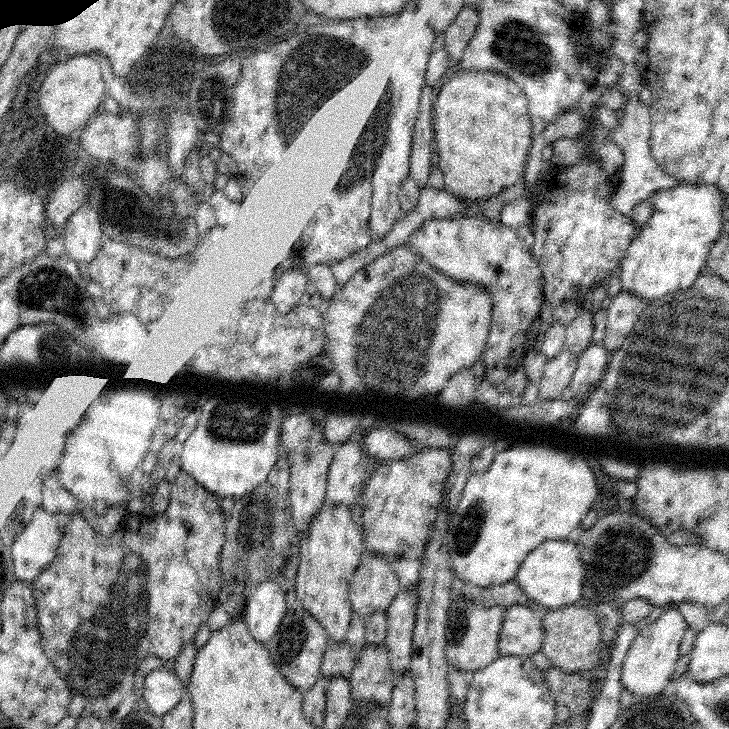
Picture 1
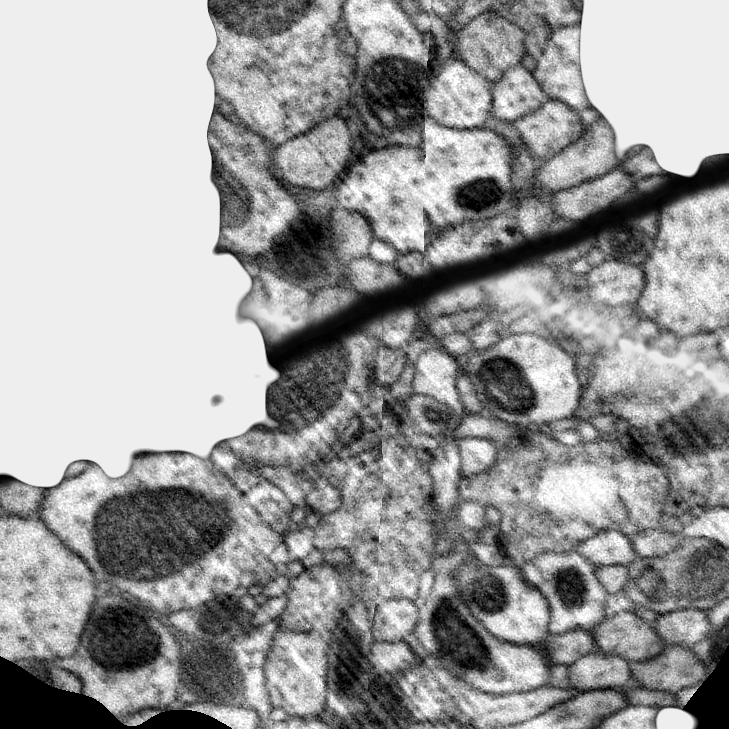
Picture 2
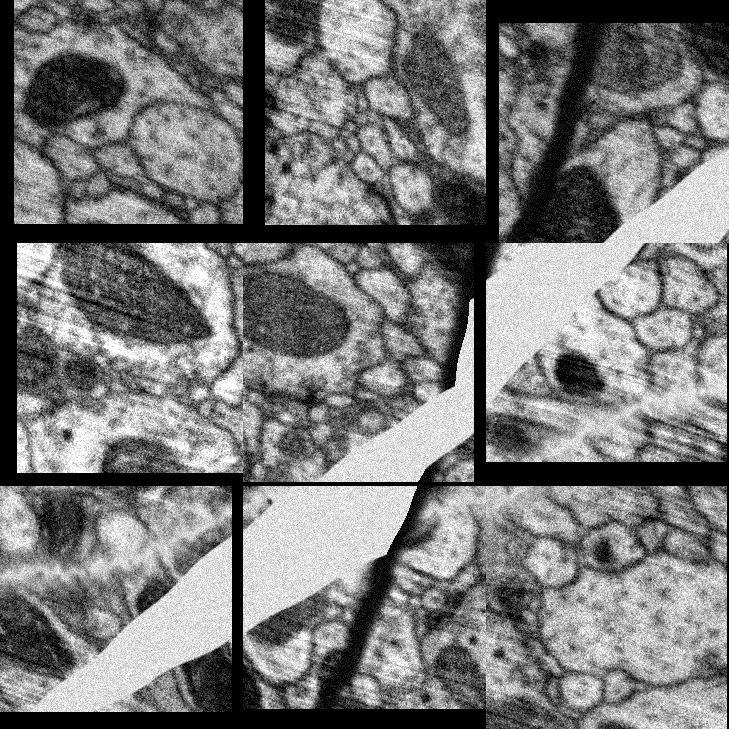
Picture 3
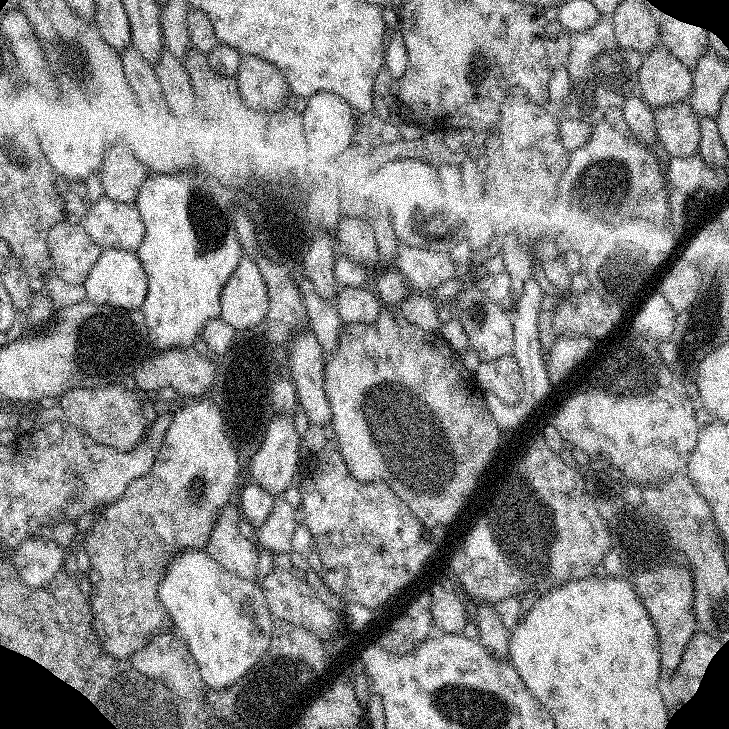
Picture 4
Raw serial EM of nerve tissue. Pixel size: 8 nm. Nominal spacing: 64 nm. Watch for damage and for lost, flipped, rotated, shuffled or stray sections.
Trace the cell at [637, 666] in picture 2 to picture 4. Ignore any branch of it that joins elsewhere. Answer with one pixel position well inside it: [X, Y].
[682, 31]

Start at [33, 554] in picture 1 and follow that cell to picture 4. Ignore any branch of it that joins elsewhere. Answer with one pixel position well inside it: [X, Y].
[579, 12]

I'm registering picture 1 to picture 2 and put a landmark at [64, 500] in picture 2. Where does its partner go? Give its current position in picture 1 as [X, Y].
[412, 51]

